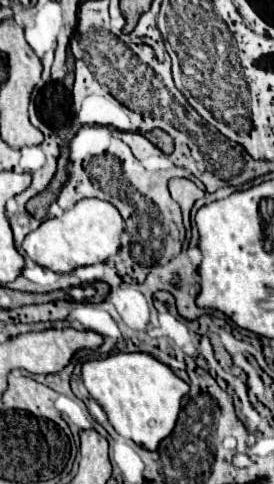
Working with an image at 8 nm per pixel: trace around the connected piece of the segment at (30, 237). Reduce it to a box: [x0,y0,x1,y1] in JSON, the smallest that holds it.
[22,199,124,273]

